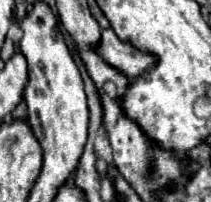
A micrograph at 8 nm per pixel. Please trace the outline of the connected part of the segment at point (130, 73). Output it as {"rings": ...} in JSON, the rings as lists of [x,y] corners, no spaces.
{"rings":[[[110,28],[102,30],[100,42],[90,50],[96,50],[106,64],[120,70],[128,80],[142,74],[142,70],[150,70],[150,66],[154,66],[154,58],[150,58],[150,54],[134,50],[134,46],[122,42]]]}

